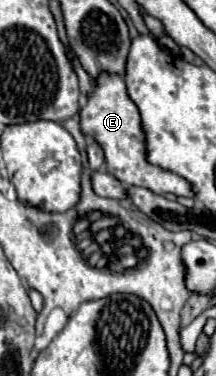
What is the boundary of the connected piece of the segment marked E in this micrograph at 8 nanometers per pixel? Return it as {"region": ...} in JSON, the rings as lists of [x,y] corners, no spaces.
{"region":[[[100,72],[92,80],[92,92],[86,98],[86,104],[80,108],[80,130],[84,136],[90,136],[104,150],[108,172],[128,186],[142,186],[154,194],[176,194],[176,196],[192,196],[192,188],[188,182],[172,172],[164,172],[146,162],[144,150],[144,134],[140,128],[140,114],[136,104],[132,104],[124,80],[118,74]]]}

